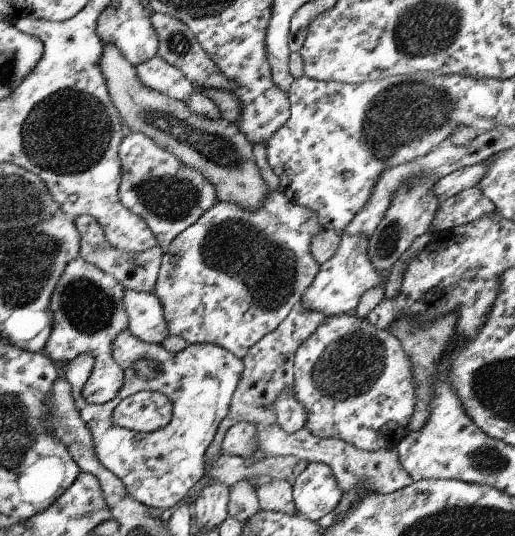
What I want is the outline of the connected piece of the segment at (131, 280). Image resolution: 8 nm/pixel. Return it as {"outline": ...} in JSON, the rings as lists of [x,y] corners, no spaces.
{"outline":[[[81,215],[76,217],[73,222],[79,235],[78,257],[82,258],[82,261],[96,266],[105,274],[114,276],[116,282],[120,282],[120,285],[126,290],[142,292],[152,292],[154,290],[164,248],[157,245],[141,252],[123,252],[108,244],[102,228],[94,218],[89,215]]]}

